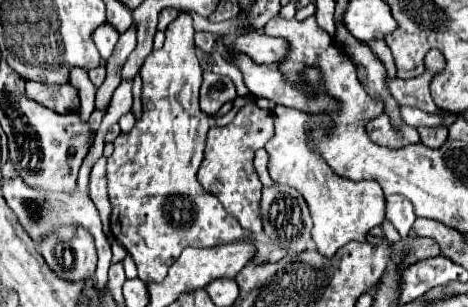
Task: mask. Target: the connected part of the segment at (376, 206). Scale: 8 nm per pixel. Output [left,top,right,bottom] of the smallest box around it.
[264,105,386,257]

